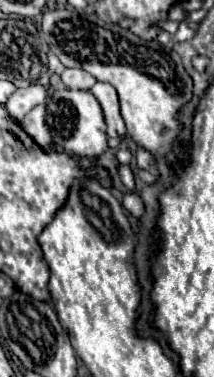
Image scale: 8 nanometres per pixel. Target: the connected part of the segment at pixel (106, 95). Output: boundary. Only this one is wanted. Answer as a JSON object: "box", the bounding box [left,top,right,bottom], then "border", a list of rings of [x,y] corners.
{"box":[90,83,126,137],"border":[[[96,83],[90,93],[98,99],[102,111],[104,111],[104,119],[108,125],[108,137],[118,137],[126,133],[126,125],[122,121],[120,115],[120,105],[118,105],[118,95],[116,89],[110,83]]]}

